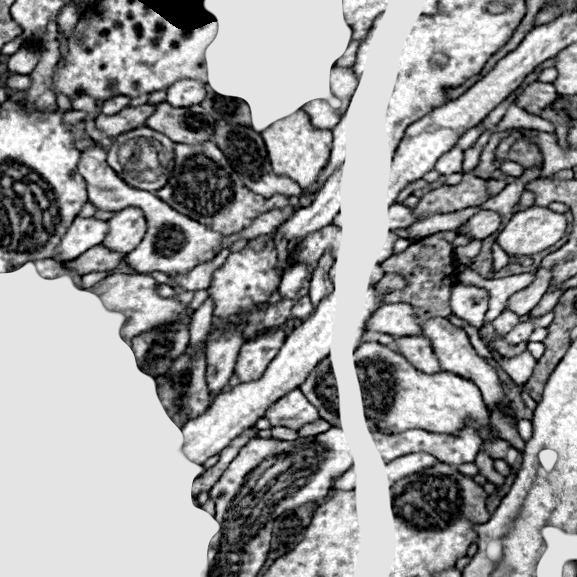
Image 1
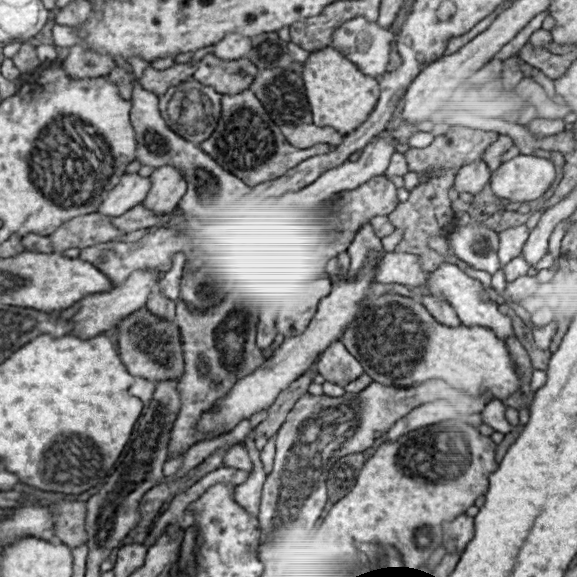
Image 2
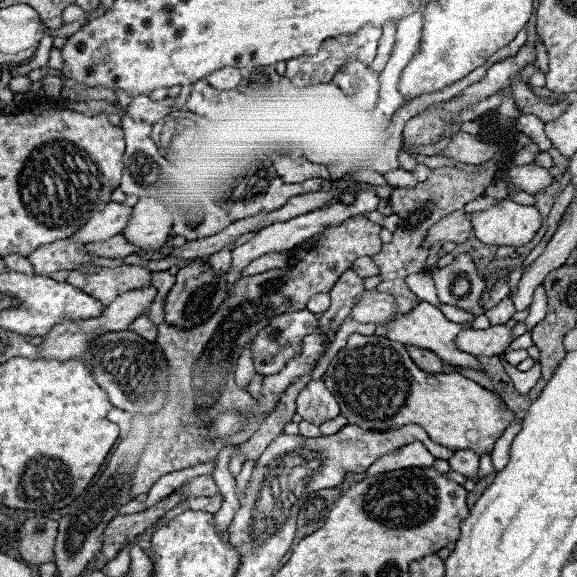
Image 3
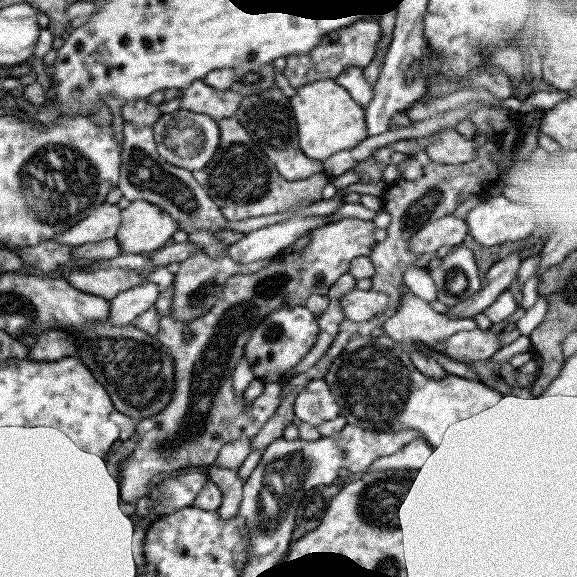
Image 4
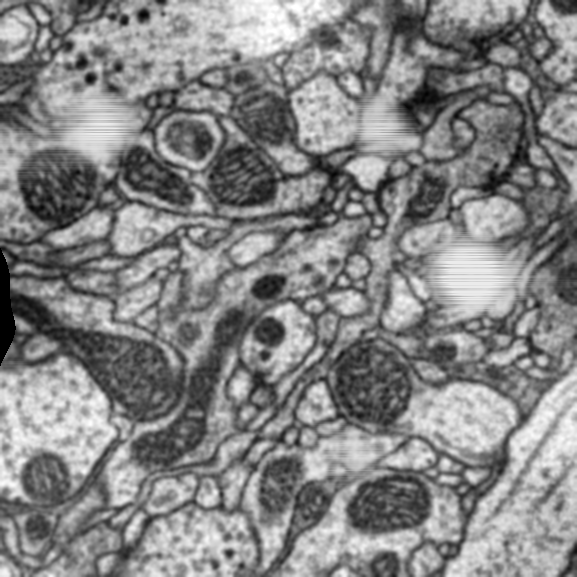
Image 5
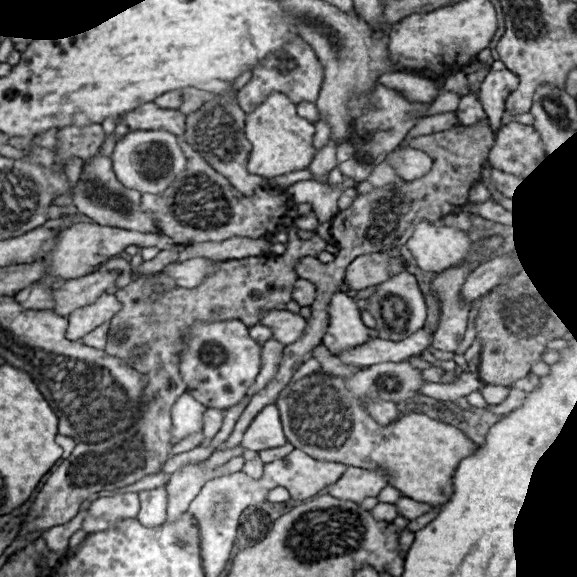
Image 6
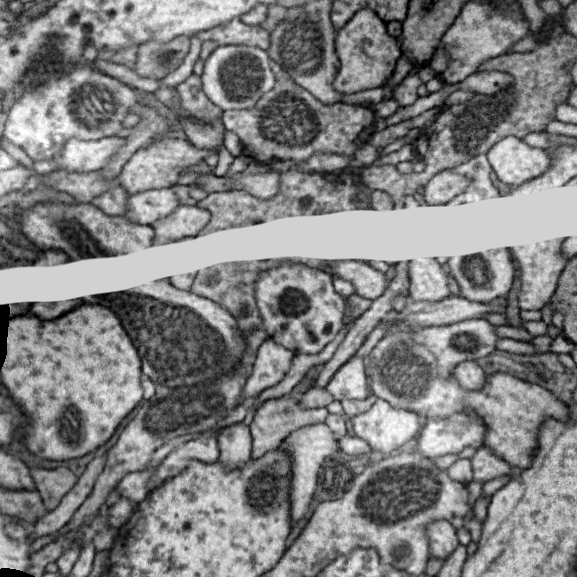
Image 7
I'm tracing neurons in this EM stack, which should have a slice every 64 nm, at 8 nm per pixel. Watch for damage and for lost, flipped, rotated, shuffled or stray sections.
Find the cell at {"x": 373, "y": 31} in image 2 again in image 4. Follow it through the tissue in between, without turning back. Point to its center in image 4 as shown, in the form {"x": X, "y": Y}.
{"x": 353, "y": 79}

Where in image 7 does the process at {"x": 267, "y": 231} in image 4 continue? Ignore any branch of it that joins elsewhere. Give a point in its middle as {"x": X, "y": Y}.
{"x": 265, "y": 186}

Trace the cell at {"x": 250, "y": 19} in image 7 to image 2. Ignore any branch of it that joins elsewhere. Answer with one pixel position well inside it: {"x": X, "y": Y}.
{"x": 232, "y": 48}

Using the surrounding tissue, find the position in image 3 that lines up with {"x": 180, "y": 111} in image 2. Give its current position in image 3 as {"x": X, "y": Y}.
{"x": 173, "y": 140}

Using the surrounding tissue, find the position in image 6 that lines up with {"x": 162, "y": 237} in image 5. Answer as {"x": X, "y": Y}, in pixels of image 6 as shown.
{"x": 115, "y": 257}

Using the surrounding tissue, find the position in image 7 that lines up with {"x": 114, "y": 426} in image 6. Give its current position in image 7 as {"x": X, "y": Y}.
{"x": 198, "y": 367}

